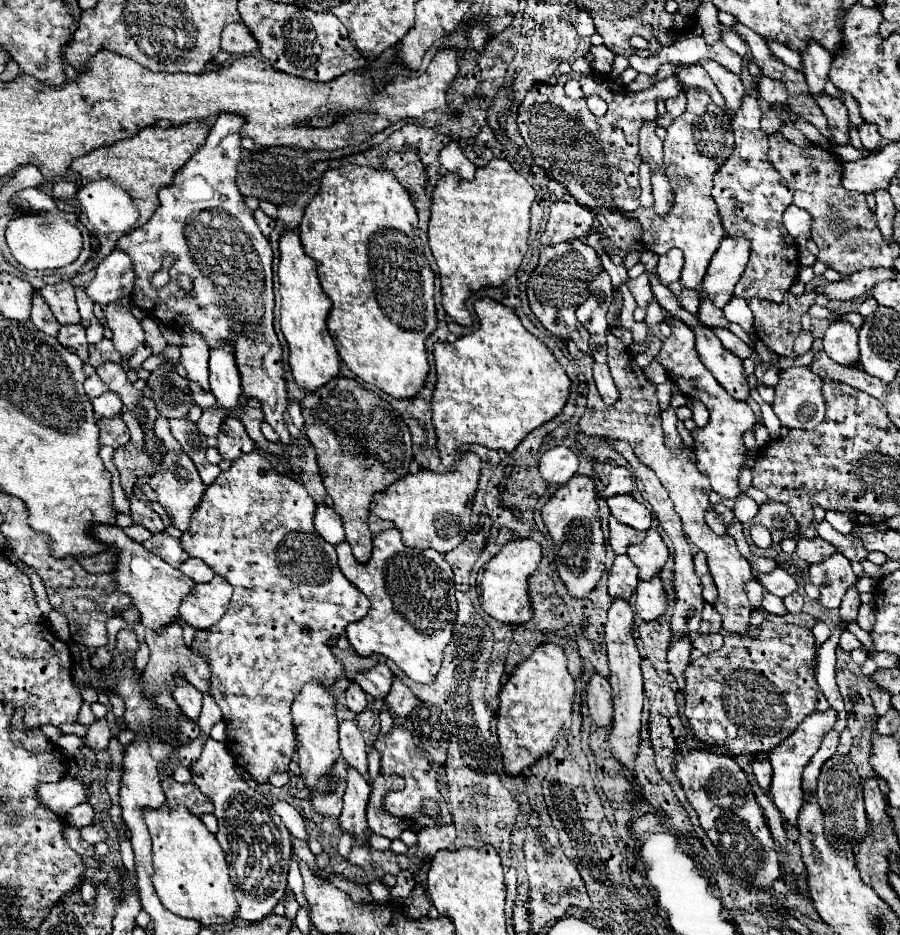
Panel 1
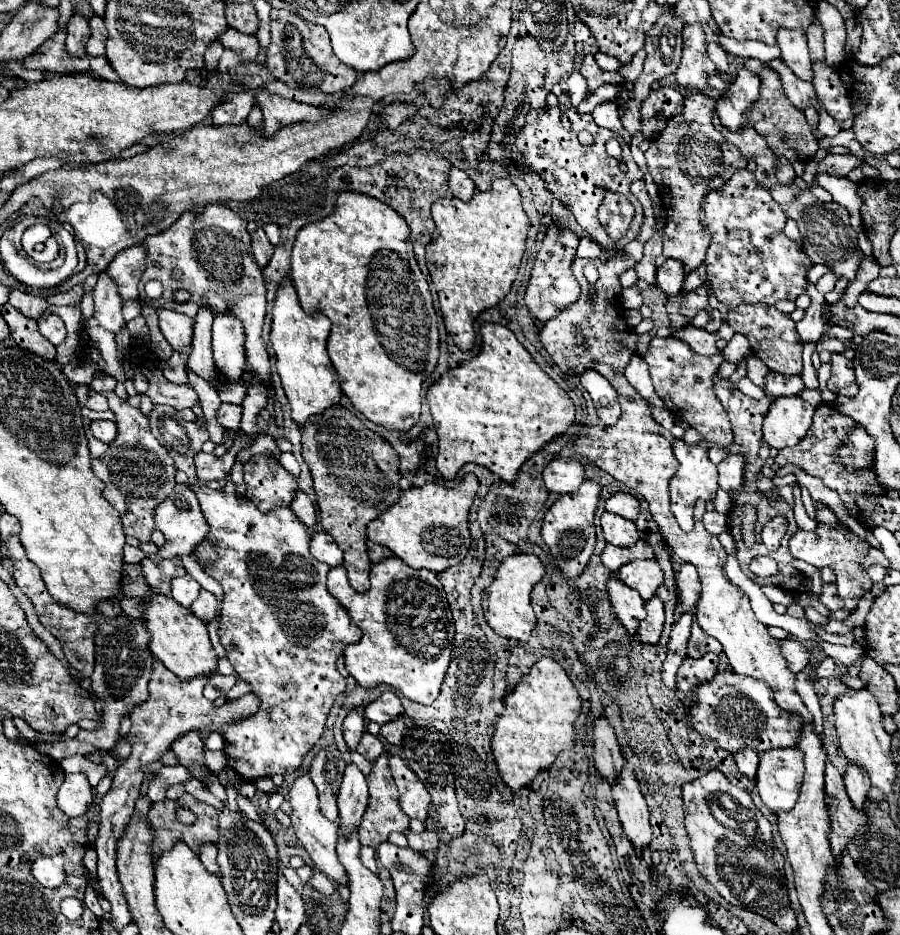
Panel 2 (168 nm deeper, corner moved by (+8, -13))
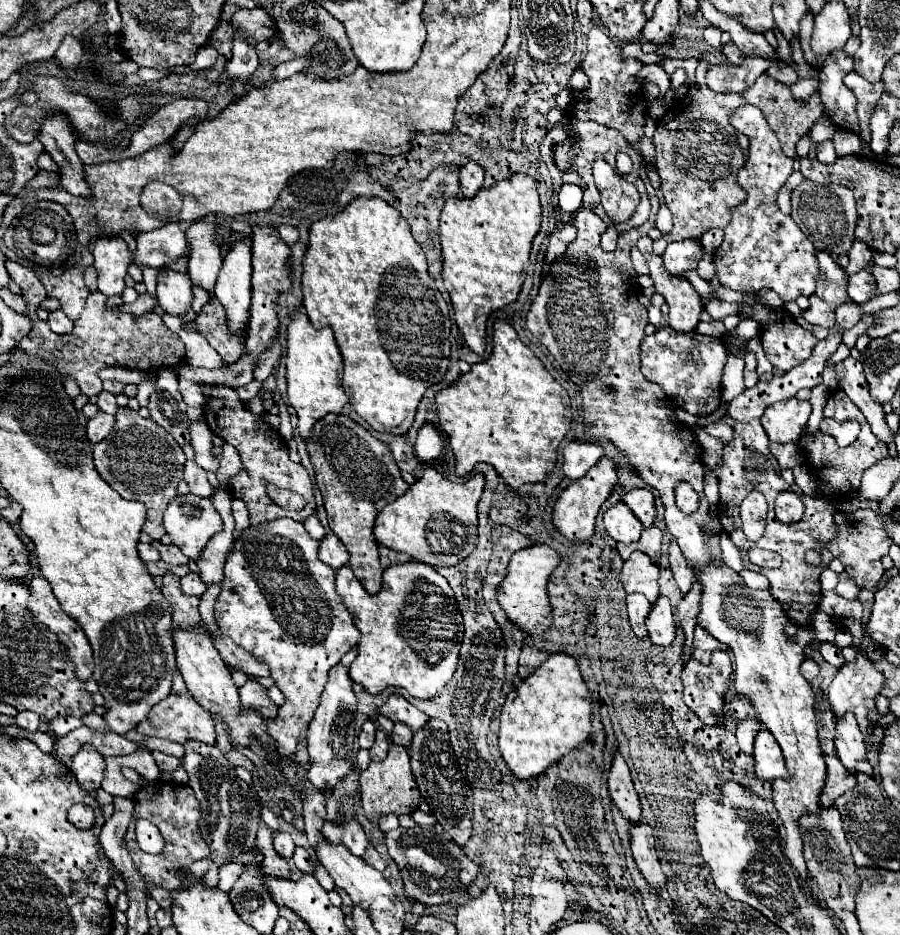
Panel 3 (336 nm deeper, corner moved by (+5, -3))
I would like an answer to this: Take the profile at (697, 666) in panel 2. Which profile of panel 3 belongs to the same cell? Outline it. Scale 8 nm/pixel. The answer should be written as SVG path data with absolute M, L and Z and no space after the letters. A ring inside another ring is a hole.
M715 651L711 665L703 665L703 663L697 663L695 659L689 659L683 669L683 677L681 677L683 679L683 701L707 727L723 725L727 721L723 709L725 709L725 695L731 683L731 673L733 673L731 659L725 651Z

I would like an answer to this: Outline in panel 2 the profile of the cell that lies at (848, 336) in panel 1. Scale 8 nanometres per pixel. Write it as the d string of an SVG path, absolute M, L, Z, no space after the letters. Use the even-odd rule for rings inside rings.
M832 353L830 363L832 363L832 375L828 379L828 389L836 395L854 397L858 393L858 385L854 379L852 361L842 353Z

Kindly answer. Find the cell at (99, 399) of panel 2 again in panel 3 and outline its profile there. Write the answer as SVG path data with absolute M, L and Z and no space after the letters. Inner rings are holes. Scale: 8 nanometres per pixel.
M101 391L99 393L99 401L97 401L97 407L103 411L103 413L109 413L109 415L115 415L117 413L117 401L115 401L115 395L107 393L107 391Z

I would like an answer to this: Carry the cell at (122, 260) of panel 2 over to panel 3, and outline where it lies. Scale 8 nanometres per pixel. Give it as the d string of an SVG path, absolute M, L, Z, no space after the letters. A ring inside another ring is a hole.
M167 223L161 229L137 235L137 253L133 263L137 267L161 269L167 263L185 259L189 255L189 241L179 223Z

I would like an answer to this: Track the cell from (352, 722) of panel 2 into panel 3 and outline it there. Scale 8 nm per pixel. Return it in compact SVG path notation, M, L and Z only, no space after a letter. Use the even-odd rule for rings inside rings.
M367 721L367 723L363 725L361 735L359 735L359 745L361 745L361 749L369 749L369 747L373 745L373 739L375 739L375 725L373 725L373 721Z

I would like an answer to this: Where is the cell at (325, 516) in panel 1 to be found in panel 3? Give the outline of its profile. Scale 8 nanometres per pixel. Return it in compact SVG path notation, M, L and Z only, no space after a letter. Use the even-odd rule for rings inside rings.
M327 533L319 543L319 559L337 571L349 563L349 553L337 535Z

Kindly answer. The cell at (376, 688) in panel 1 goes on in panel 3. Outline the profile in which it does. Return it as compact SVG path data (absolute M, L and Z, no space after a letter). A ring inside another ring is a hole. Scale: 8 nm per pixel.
M391 695L387 699L387 703L379 709L379 713L385 715L387 719L391 719L393 723L397 723L397 721L399 723L405 723L407 727L411 727L411 731L419 731L429 721L429 717L423 711L419 711L417 707L413 707L401 695Z

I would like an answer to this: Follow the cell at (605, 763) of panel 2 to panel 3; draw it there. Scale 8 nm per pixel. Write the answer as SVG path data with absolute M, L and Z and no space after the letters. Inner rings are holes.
M615 753L613 767L611 767L609 779L607 779L607 789L609 789L609 797L613 799L613 803L621 811L621 815L629 823L639 823L641 821L641 803L639 803L637 791L633 787L631 775L629 775L629 767L619 753Z

